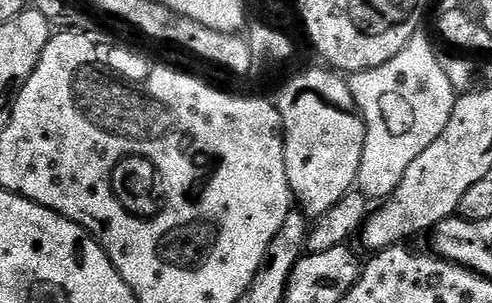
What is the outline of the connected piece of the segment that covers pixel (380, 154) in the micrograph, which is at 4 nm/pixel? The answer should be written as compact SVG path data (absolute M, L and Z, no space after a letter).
M423 34L412 36L407 47L390 58L390 62L355 73L350 87L366 130L356 183L365 196L380 202L399 186L410 162L446 130L458 94L442 71L438 52L432 49L431 42Z

